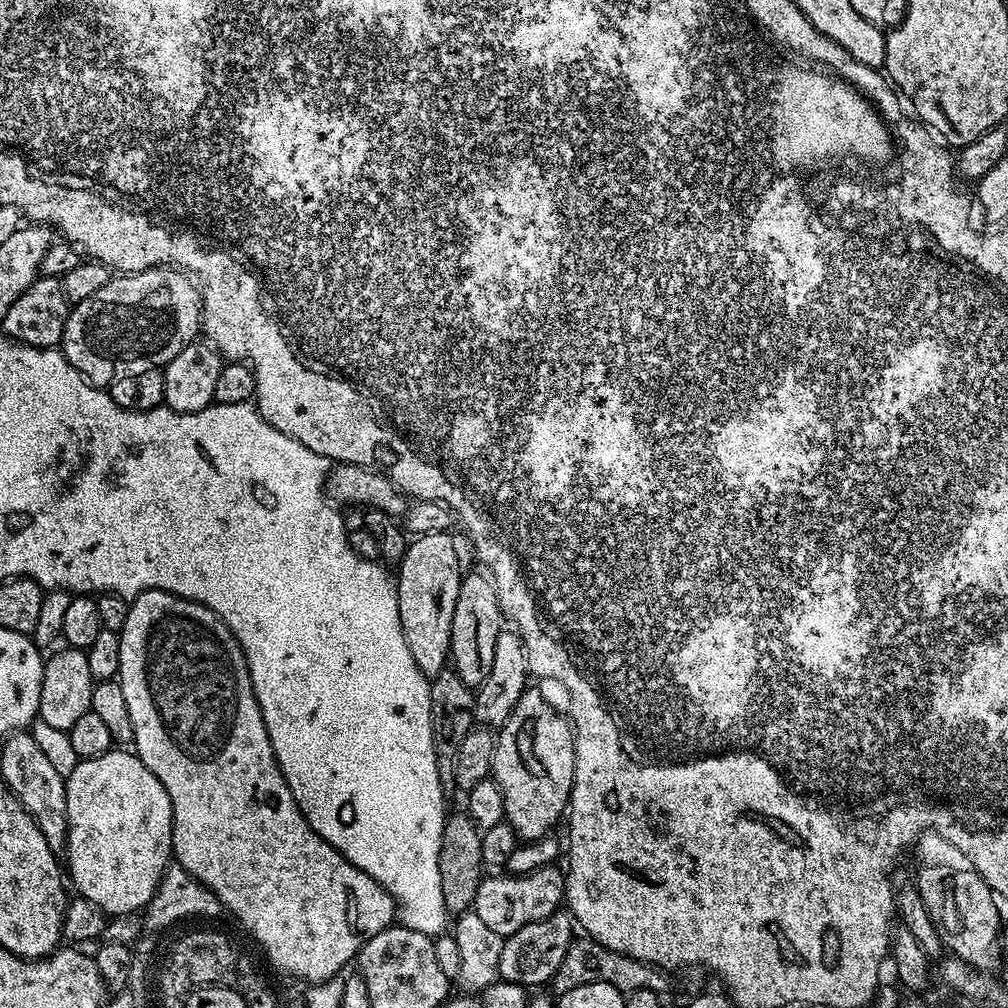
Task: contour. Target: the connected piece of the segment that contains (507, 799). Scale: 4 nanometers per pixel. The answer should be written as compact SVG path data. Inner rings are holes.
M526 690L522 698L518 698L518 706L510 714L510 718L499 729L496 736L496 749L492 759L491 779L502 790L504 799L504 819L515 830L521 841L531 842L541 840L543 836L553 831L556 823L561 823L566 809L569 807L568 799L574 796L572 779L574 778L574 733L569 717L559 716L550 705L544 701L540 692Z

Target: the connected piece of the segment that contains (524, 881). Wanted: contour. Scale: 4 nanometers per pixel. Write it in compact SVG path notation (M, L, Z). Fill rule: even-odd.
M559 867L539 868L525 876L488 874L478 886L474 910L494 934L510 937L530 922L545 920L561 907L566 896L566 876Z

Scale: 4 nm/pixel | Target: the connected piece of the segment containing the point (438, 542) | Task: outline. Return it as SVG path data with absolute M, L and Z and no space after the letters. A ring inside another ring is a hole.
M447 531L417 535L404 549L404 557L398 562L400 573L395 573L398 594L398 614L402 622L402 634L410 655L418 670L426 677L445 671L450 664L452 651L452 623L454 602L458 602L458 590L462 579L460 556L456 544Z

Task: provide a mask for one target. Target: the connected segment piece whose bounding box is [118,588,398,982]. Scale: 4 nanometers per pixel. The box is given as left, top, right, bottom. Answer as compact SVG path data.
M155 588L149 592L141 592L129 603L126 614L126 626L120 631L120 674L122 695L126 698L126 706L130 710L130 722L134 722L135 755L140 757L162 782L166 794L172 800L172 855L175 863L184 869L198 882L202 882L220 900L225 909L228 908L240 919L240 924L264 947L268 960L276 968L289 972L292 976L301 976L305 982L329 980L339 976L357 959L357 952L368 939L382 930L393 927L398 916L398 905L392 896L370 874L359 872L330 842L326 842L306 822L302 810L298 810L298 802L294 802L294 794L290 794L290 786L280 772L256 695L252 689L252 679L248 673L248 663L244 651L234 634L222 622L218 614L214 614L206 606L169 592Z

